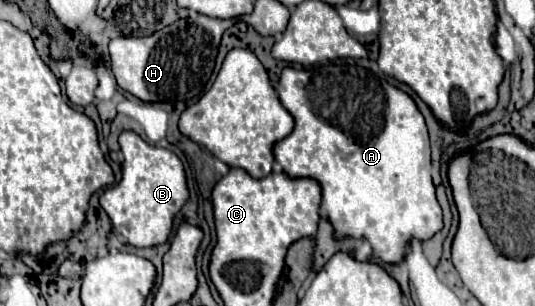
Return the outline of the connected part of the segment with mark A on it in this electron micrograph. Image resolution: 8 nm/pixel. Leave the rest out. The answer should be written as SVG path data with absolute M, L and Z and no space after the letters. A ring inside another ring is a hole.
M323 61L305 69L285 67L279 77L277 93L283 107L293 115L295 129L275 145L275 159L289 177L311 177L321 185L321 209L333 223L337 237L367 237L379 259L397 263L405 257L405 243L411 237L429 239L443 227L441 207L431 181L427 125L415 101L405 91L353 61ZM381 91L385 97L383 125Z

